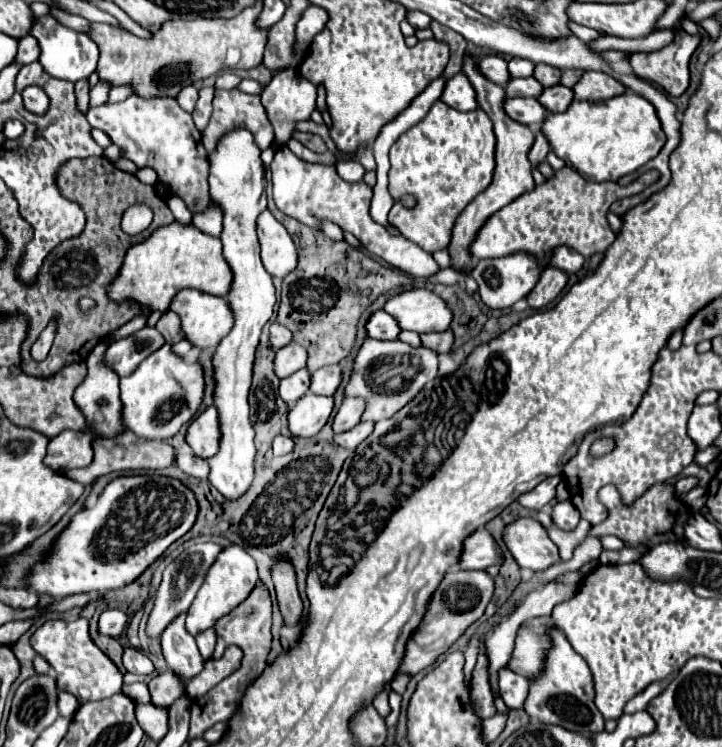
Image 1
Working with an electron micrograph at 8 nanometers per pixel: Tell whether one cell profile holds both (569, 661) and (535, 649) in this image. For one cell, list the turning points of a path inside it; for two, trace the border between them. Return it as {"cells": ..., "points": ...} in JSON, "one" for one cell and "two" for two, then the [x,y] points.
{"cells":"two","points":[[528,679],[534,679],[535,676],[542,675],[543,668],[545,667],[546,653],[550,649],[549,627],[550,625],[552,625]]}

